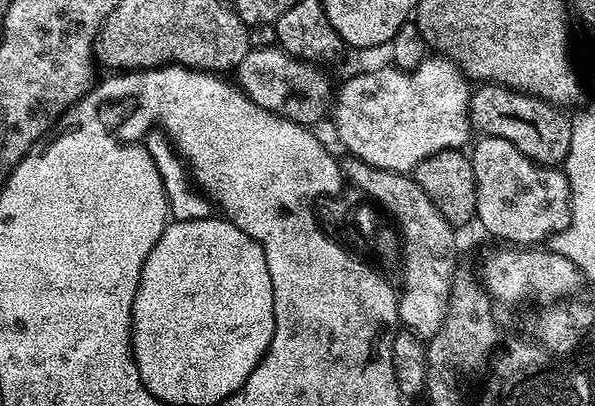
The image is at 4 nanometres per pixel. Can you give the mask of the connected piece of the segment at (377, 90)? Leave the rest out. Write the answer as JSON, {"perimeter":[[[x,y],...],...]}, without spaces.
{"perimeter":[[[427,55],[419,65],[411,69],[406,70],[400,67],[392,68],[393,69],[375,69],[372,73],[359,73],[356,77],[349,78],[340,89],[338,86],[337,92],[334,94],[333,118],[335,117],[335,129],[339,132],[339,137],[343,140],[344,147],[351,152],[350,156],[369,163],[378,169],[385,169],[387,171],[393,171],[394,173],[410,174],[417,167],[417,163],[429,159],[429,155],[433,155],[437,151],[463,149],[464,146],[466,146],[466,141],[469,140],[468,142],[470,142],[472,140],[471,133],[473,134],[473,126],[471,124],[471,95],[473,85],[467,74],[460,68],[459,62],[447,55],[441,55],[441,57]]]}

